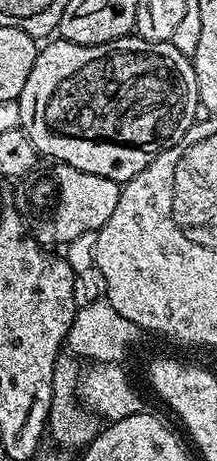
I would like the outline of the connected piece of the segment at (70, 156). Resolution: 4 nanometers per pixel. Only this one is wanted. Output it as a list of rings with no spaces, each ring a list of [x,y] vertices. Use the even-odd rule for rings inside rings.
[[[132,34],[104,44],[74,44],[62,38],[55,38],[47,43],[40,47],[39,57],[33,62],[33,70],[29,70],[29,82],[25,82],[25,90],[21,90],[17,101],[18,127],[22,128],[23,133],[31,139],[40,157],[52,156],[52,161],[68,164],[77,170],[85,170],[85,174],[101,174],[101,178],[126,182],[132,180],[137,174],[141,174],[141,170],[145,170],[145,166],[149,166],[149,162],[153,162],[153,158],[157,158],[157,154],[161,154],[177,142],[181,142],[181,138],[185,138],[187,131],[197,123],[201,105],[197,94],[195,65],[189,57],[181,54],[181,50],[177,50],[177,46],[173,46],[170,42],[149,42],[138,34]]]

